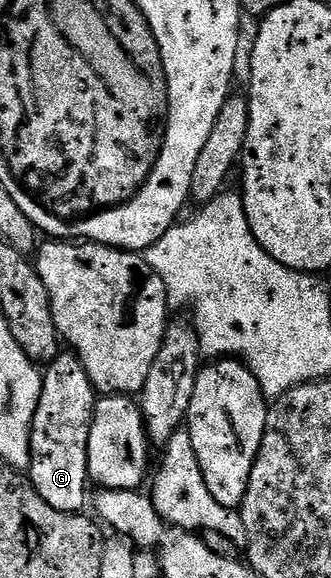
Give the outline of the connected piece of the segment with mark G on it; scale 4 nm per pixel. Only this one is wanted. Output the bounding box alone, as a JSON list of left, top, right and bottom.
[31,353,97,513]

